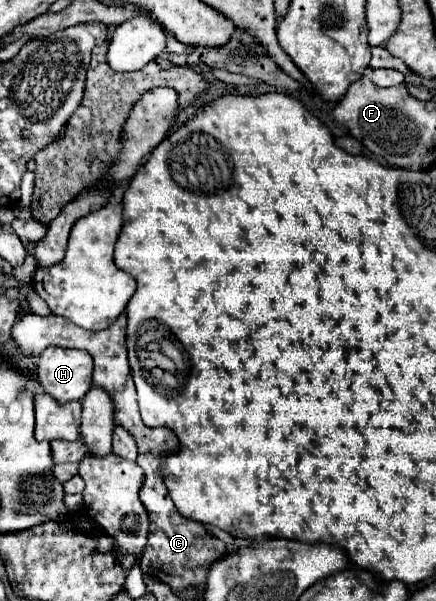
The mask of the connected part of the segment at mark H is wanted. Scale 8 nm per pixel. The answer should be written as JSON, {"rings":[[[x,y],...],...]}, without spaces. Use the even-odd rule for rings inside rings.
{"rings":[[[48,347],[38,355],[38,381],[58,403],[68,403],[72,399],[80,401],[92,389],[92,357],[78,349]]]}

